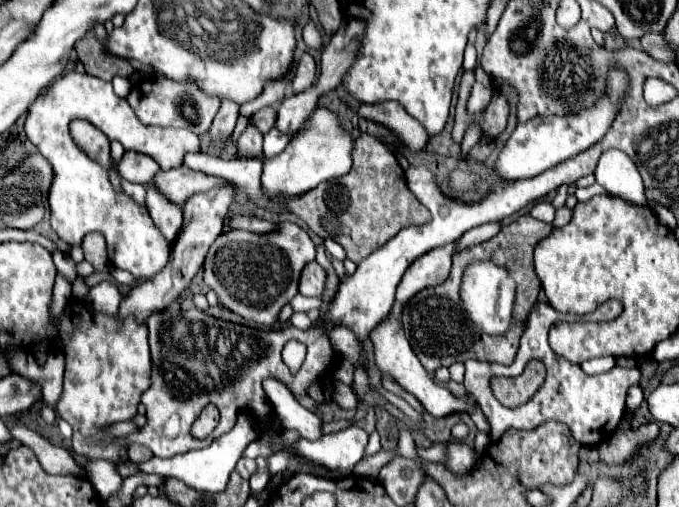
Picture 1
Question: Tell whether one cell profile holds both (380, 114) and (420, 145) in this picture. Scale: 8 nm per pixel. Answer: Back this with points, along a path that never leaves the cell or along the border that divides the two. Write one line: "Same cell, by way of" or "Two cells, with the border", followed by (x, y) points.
Same cell, by way of (401, 124)

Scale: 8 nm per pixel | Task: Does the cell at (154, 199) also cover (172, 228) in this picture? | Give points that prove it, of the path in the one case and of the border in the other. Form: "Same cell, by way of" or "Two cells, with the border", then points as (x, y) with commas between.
Same cell, by way of (170, 229)

